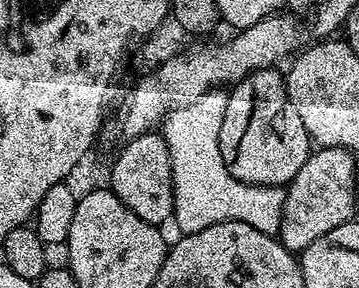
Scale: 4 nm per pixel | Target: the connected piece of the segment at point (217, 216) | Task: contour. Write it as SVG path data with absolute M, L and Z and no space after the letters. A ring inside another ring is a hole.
M221 88L211 89L209 93L200 95L200 99L171 109L160 126L160 132L166 140L168 155L172 163L170 184L174 190L173 224L178 224L177 232L182 235L204 231L204 227L212 227L216 223L225 221L248 223L256 227L256 231L277 234L284 211L285 188L277 185L249 185L243 181L237 181L228 171L220 155L218 140L220 139L220 123L224 123L226 98L227 94Z

